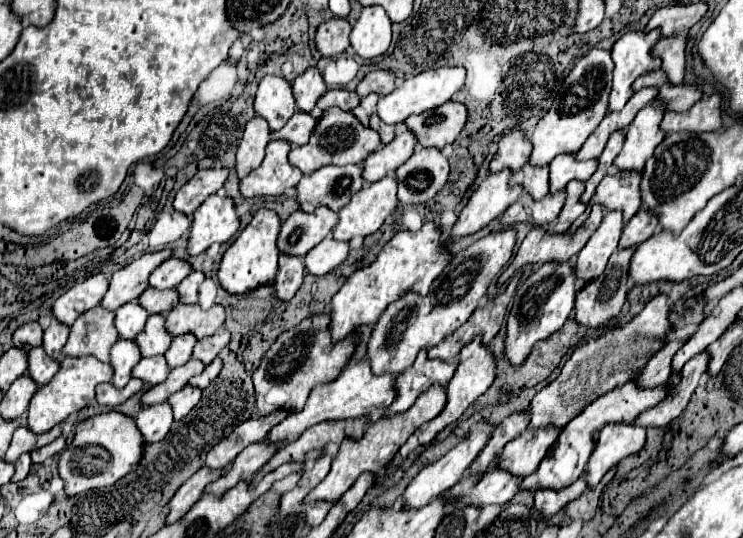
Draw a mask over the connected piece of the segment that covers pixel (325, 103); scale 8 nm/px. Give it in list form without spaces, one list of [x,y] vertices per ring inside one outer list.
[[[328,90],[318,100],[318,108],[320,110],[328,110],[332,106],[338,106],[344,112],[350,112],[354,106],[358,106],[358,102],[360,102],[360,98],[354,92],[348,92],[348,90]]]

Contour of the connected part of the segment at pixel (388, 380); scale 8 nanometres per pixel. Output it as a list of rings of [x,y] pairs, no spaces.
[[[362,358],[354,364],[348,364],[334,382],[316,386],[310,392],[310,398],[308,398],[306,406],[300,412],[292,412],[288,418],[284,418],[280,424],[276,424],[270,430],[268,440],[270,442],[296,440],[306,428],[310,428],[318,422],[324,422],[324,420],[346,420],[346,418],[356,418],[356,416],[362,416],[362,414],[372,414],[376,418],[376,416],[382,414],[382,410],[386,410],[394,402],[394,396],[396,396],[394,380],[396,378],[392,374],[376,376],[370,370],[368,358]]]

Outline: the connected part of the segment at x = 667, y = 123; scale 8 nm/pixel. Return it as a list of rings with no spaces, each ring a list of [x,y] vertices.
[[[714,92],[708,98],[698,100],[690,110],[686,112],[668,112],[664,114],[662,128],[670,134],[674,130],[686,130],[686,132],[714,132],[722,128],[722,112],[720,112],[722,98],[718,92]]]

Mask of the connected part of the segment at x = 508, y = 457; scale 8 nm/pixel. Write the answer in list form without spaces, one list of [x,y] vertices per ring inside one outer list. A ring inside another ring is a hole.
[[[554,426],[526,428],[518,438],[508,442],[500,454],[500,468],[510,470],[518,478],[526,478],[538,468],[552,444],[558,440],[558,434],[560,430]]]

